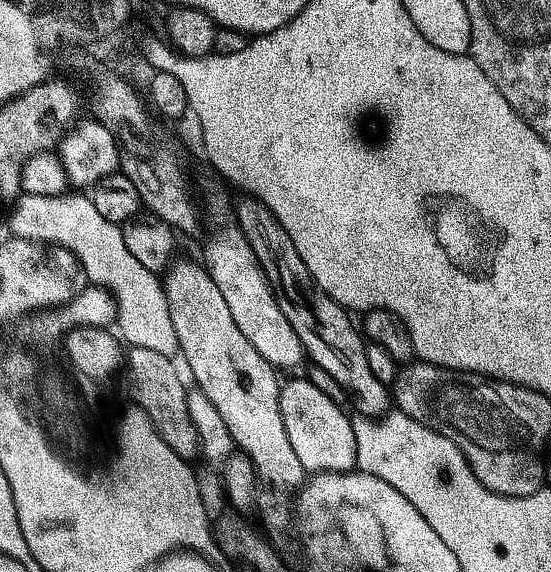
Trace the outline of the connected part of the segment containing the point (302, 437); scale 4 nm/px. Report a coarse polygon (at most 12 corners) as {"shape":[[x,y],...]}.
{"shape":[[308,379],[280,412],[305,472],[357,468],[352,419]]}

